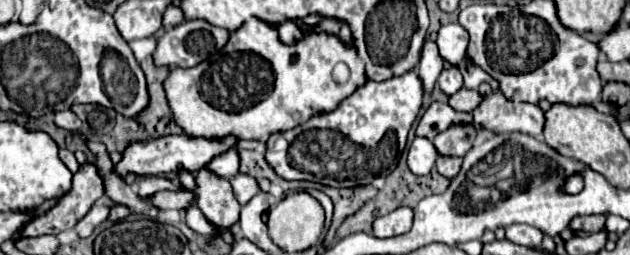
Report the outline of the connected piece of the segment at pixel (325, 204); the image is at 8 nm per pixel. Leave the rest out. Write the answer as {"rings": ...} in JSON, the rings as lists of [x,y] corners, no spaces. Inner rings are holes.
{"rings":[[[310,189],[310,190],[300,190],[299,192],[302,192],[302,191],[308,192],[312,196],[317,197],[322,207],[324,208],[324,211],[325,211],[324,229],[325,230],[323,230],[322,232],[323,233],[322,238],[324,238],[325,234],[327,233],[331,225],[332,216],[333,216],[333,203],[330,200],[330,198],[322,191]]]}

